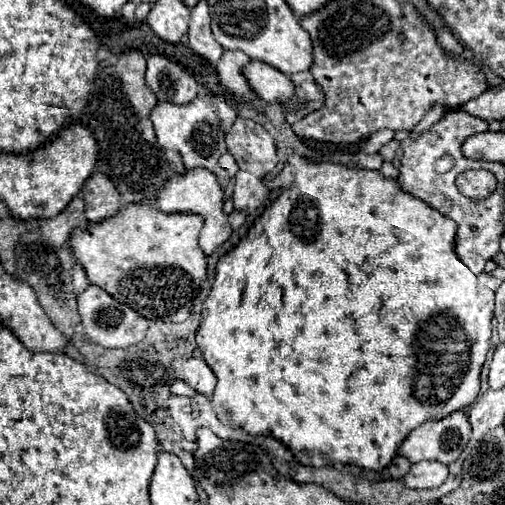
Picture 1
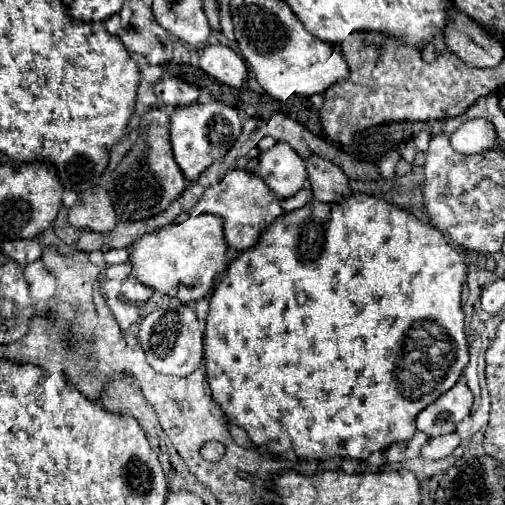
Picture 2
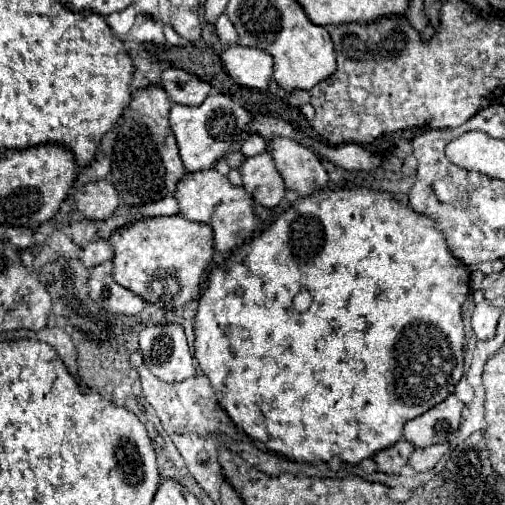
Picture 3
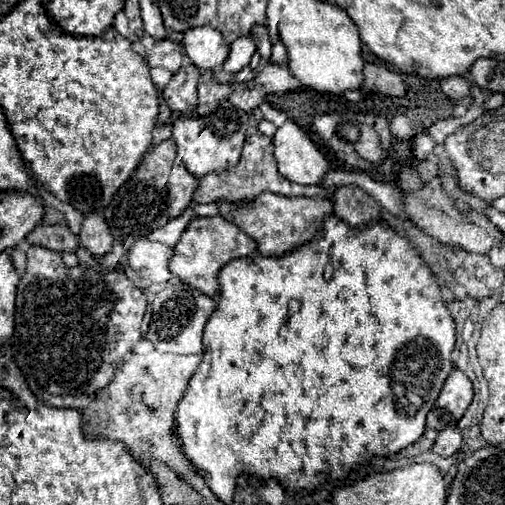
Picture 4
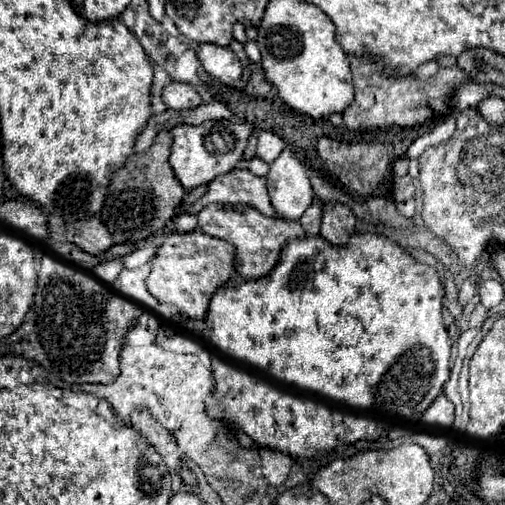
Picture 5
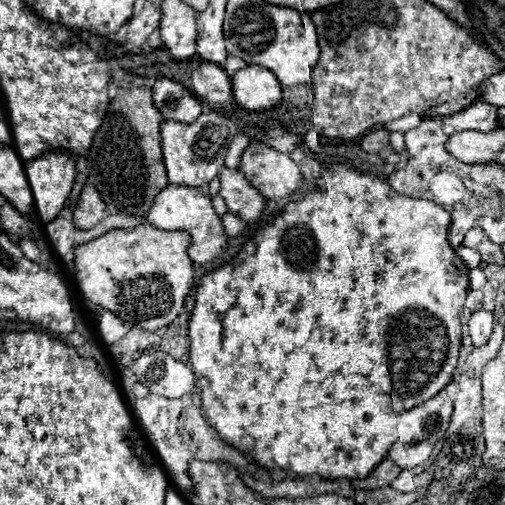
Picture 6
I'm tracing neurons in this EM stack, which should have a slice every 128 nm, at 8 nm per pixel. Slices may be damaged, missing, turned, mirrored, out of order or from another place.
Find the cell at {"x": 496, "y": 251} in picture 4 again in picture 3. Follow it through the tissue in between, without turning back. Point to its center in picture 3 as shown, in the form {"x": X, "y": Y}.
{"x": 485, "y": 318}

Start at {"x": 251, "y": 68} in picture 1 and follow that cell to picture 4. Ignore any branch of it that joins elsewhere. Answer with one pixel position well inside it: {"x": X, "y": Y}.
{"x": 203, "y": 45}

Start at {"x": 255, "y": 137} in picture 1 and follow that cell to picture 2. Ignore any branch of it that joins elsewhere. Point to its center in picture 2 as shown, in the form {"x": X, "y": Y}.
{"x": 329, "y": 184}

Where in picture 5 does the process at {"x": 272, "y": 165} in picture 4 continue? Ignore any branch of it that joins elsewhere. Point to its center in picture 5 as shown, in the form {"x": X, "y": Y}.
{"x": 241, "y": 187}

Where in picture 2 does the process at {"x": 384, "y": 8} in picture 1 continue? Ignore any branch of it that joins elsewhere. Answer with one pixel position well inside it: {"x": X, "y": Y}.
{"x": 388, "y": 82}

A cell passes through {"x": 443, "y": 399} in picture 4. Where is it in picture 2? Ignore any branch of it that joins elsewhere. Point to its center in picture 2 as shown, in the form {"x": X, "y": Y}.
{"x": 440, "y": 418}

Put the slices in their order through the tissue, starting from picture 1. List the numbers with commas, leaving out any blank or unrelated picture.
1, 6, 3, 2, 5, 4

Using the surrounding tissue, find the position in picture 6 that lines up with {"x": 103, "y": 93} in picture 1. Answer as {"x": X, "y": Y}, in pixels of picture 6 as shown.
{"x": 103, "y": 113}

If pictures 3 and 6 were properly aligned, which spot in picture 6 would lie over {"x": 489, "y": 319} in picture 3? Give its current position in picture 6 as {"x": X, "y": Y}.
{"x": 483, "y": 310}

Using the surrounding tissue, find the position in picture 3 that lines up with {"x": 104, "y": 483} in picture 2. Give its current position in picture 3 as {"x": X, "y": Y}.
{"x": 100, "y": 489}

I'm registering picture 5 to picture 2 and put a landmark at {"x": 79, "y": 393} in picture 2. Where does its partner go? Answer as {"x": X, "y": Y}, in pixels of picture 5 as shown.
{"x": 84, "y": 386}

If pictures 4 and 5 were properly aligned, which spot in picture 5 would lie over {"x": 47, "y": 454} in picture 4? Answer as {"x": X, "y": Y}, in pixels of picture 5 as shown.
{"x": 55, "y": 444}

